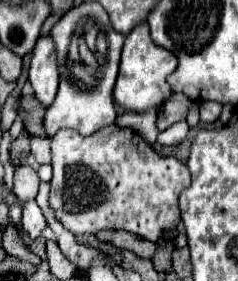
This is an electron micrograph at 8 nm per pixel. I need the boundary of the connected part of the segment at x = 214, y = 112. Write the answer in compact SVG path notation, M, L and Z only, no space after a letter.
M200 102L200 118L202 122L216 122L220 118L222 104L220 102Z

